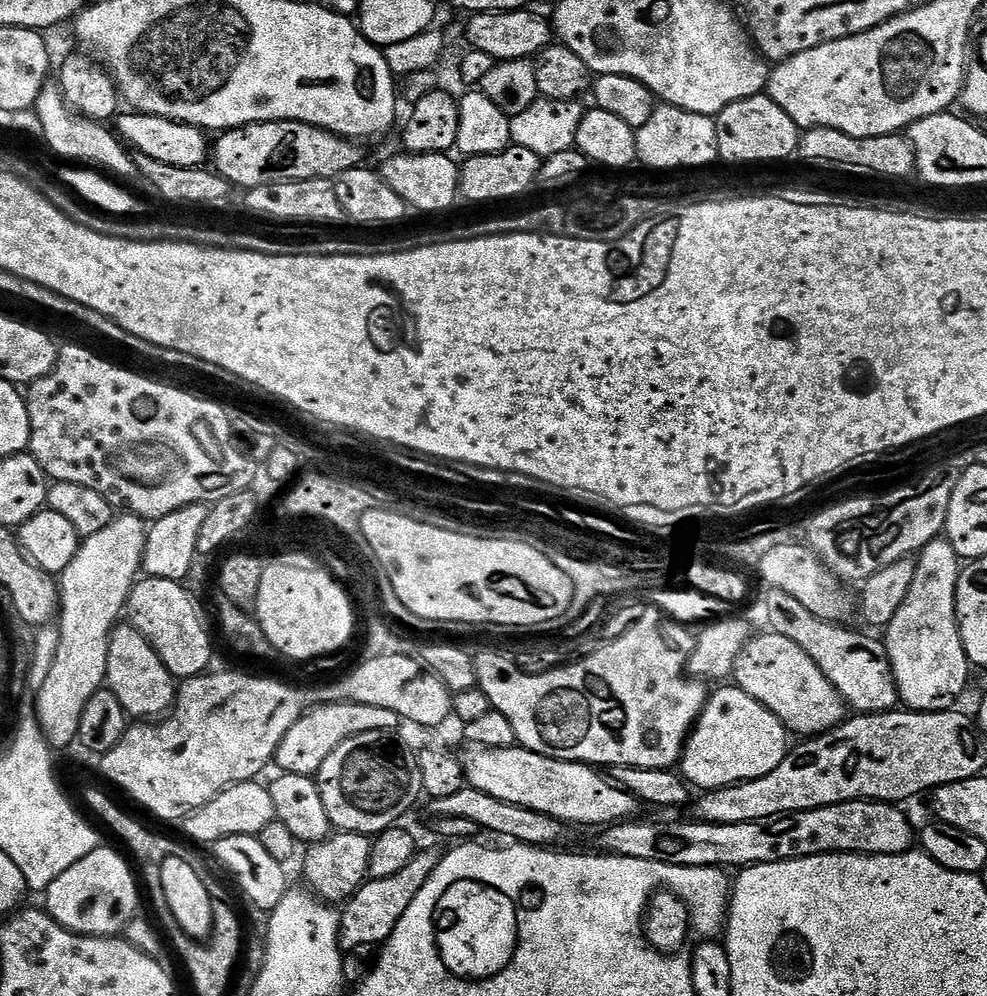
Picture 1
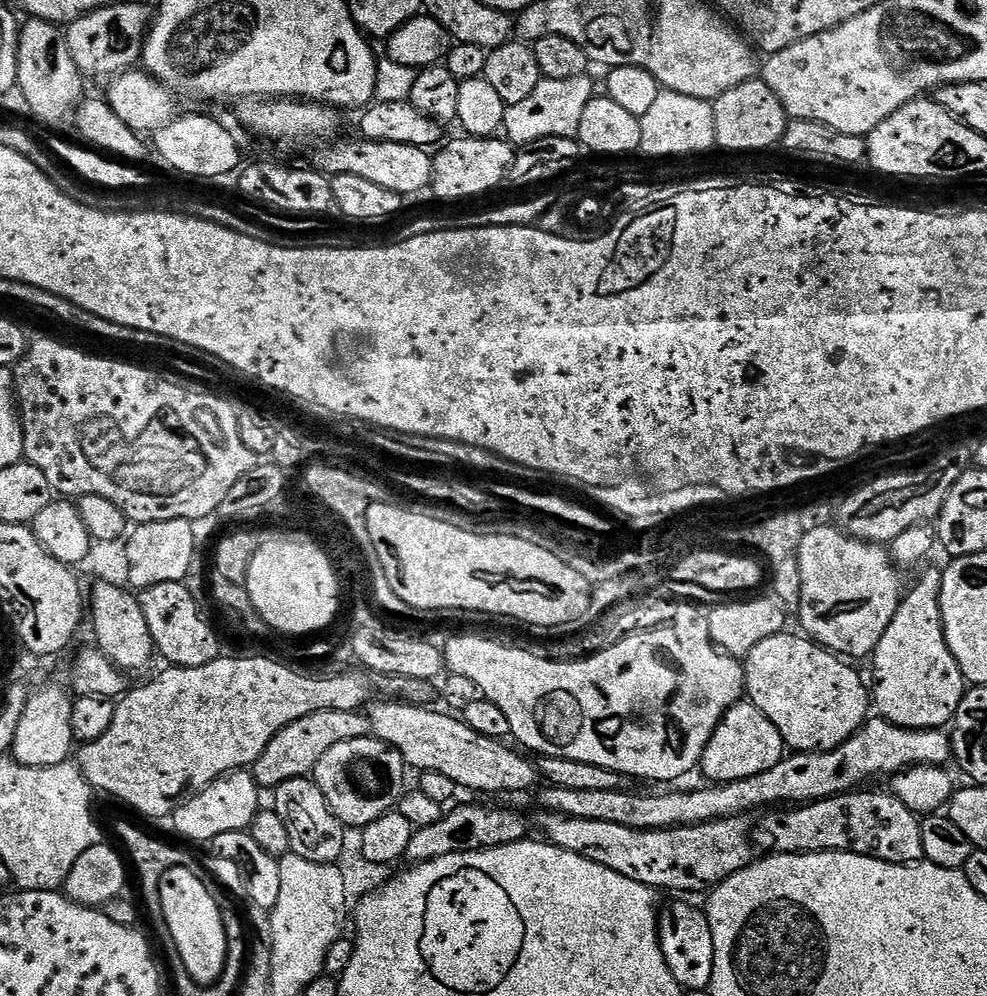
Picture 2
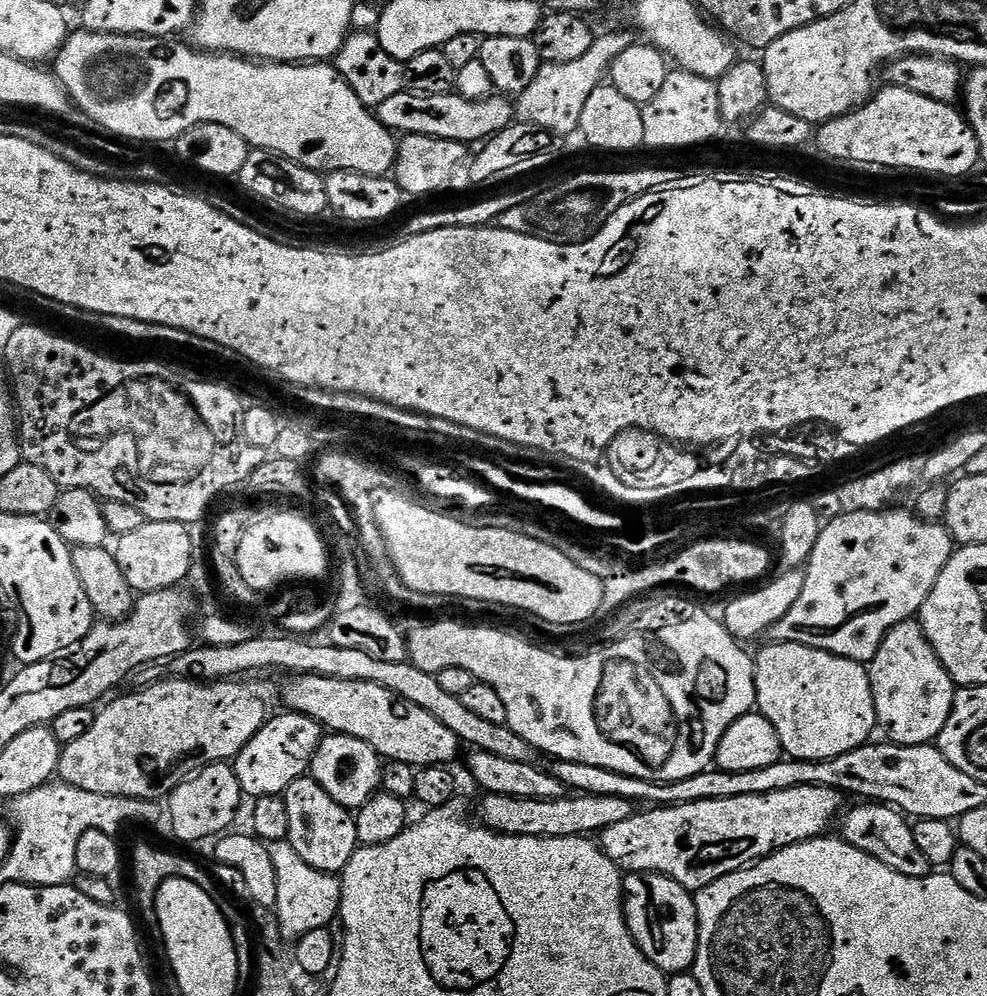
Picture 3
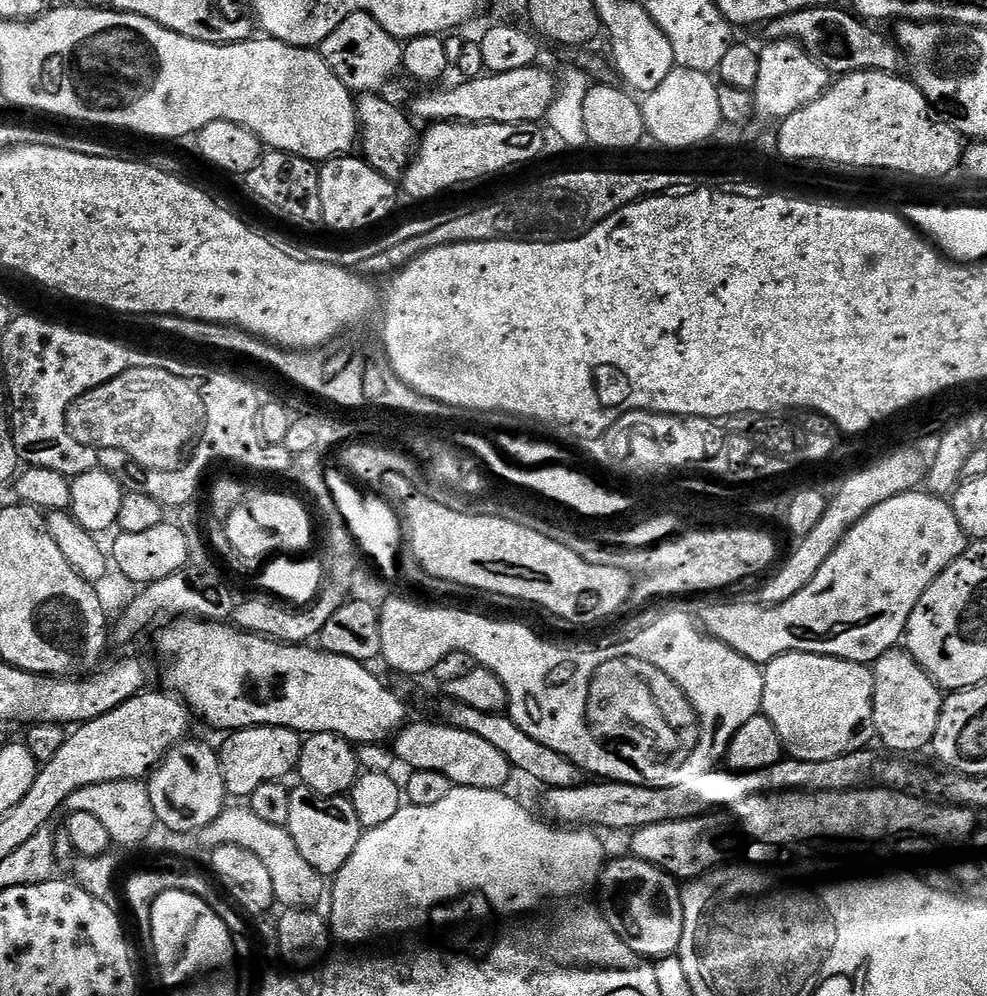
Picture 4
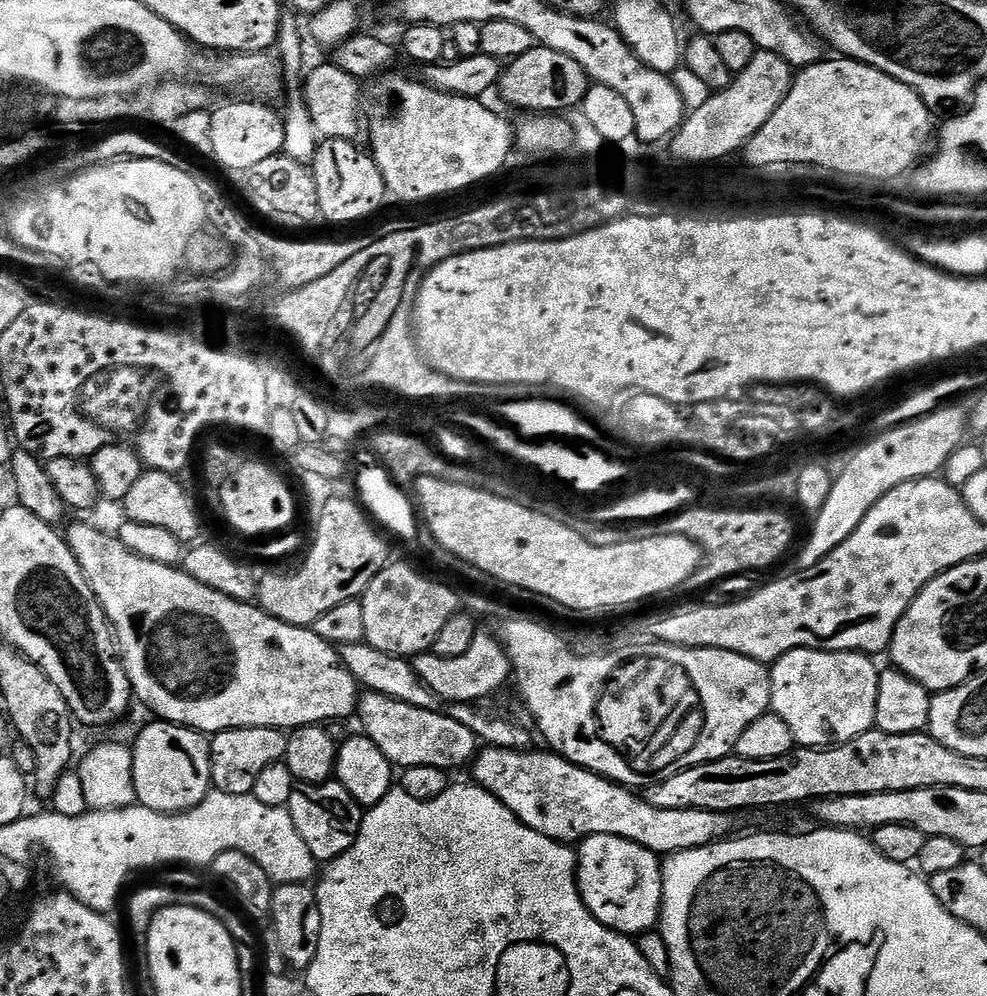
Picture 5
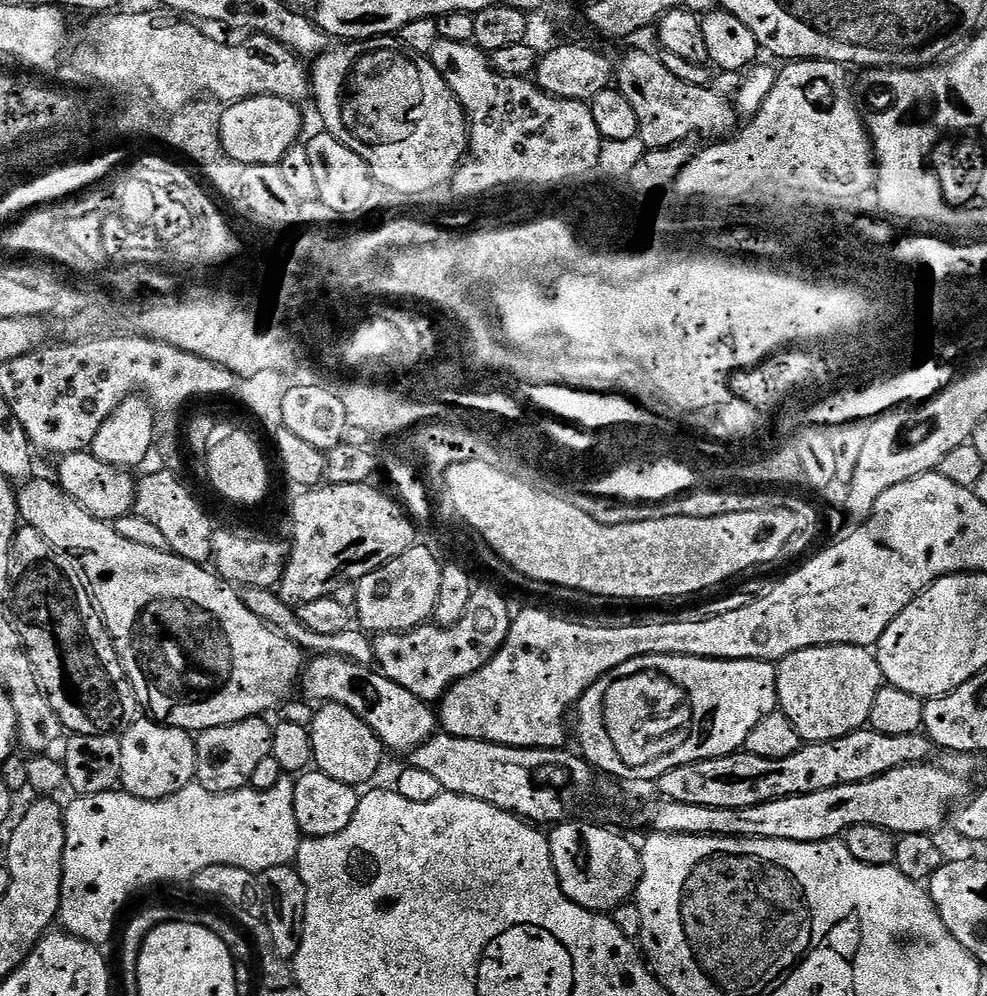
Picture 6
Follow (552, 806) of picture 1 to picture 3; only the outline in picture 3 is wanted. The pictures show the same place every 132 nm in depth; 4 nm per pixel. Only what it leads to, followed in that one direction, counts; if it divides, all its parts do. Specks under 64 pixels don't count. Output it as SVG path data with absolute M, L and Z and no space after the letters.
M325 676L287 677L284 689L278 696L284 699L285 709L301 712L314 718L329 733L353 736L376 749L385 761L397 760L400 764L416 764L417 769L427 768L430 764L451 765L452 759L462 751L460 739L438 722L431 714L426 714L422 706L406 702L398 694L378 686L374 682L356 682L342 678Z

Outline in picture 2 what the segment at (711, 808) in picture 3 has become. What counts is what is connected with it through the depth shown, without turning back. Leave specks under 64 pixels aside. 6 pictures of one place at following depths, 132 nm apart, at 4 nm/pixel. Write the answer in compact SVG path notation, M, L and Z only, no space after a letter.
M537 811L534 824L540 827L539 835L545 841L562 850L570 850L570 854L578 854L582 858L590 858L618 874L622 878L630 878L634 882L644 884L647 888L659 890L669 888L672 892L700 892L720 884L727 876L742 870L753 863L754 824L744 814L726 816L723 820L711 820L705 824L682 824L667 828L647 828L646 830L630 830L626 826L618 826L614 822L594 822L590 818L570 818L557 812Z

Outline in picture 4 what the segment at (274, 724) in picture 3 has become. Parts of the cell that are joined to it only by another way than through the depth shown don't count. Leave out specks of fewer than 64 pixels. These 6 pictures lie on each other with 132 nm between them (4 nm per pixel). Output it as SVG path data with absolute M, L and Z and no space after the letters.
M258 726L257 728L237 728L224 740L224 745L219 745L218 755L220 765L222 766L222 782L224 791L229 797L240 796L246 798L258 790L265 782L274 782L275 780L287 781L288 775L295 773L300 767L300 755L304 740L301 733L283 728L282 726Z

